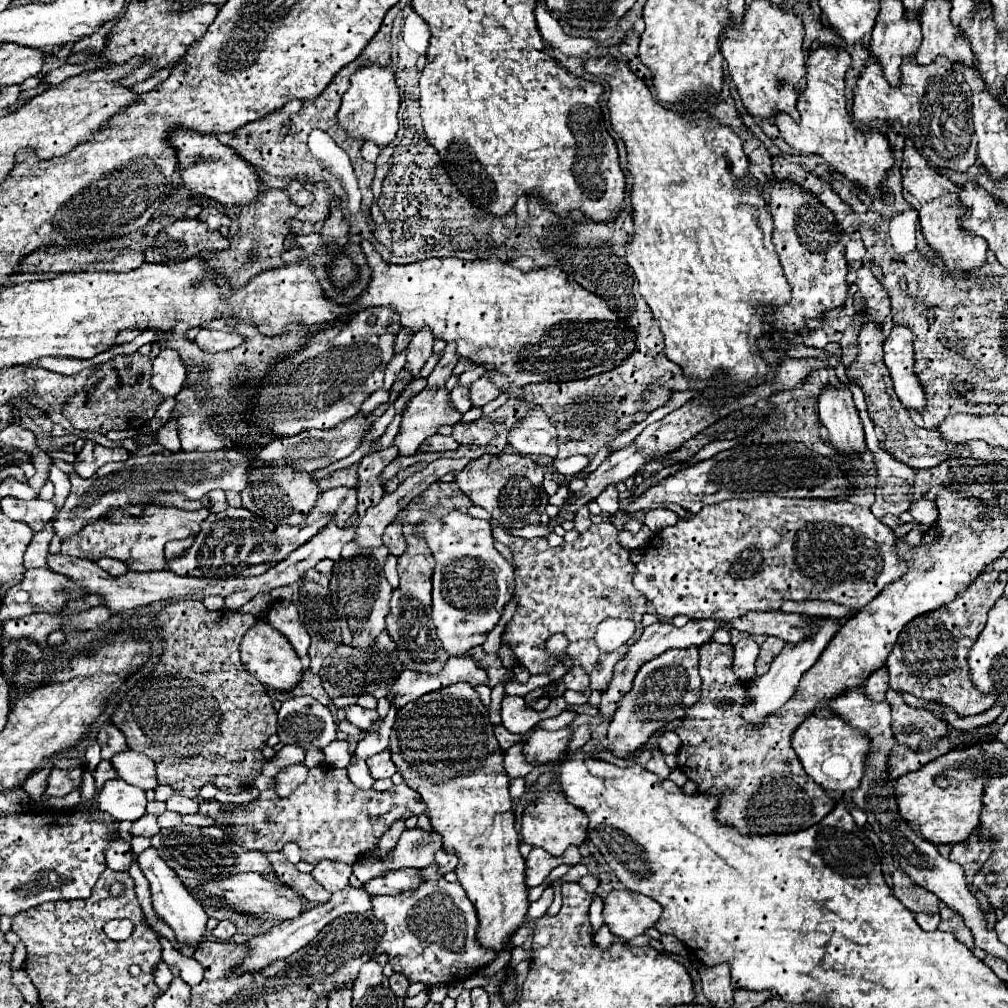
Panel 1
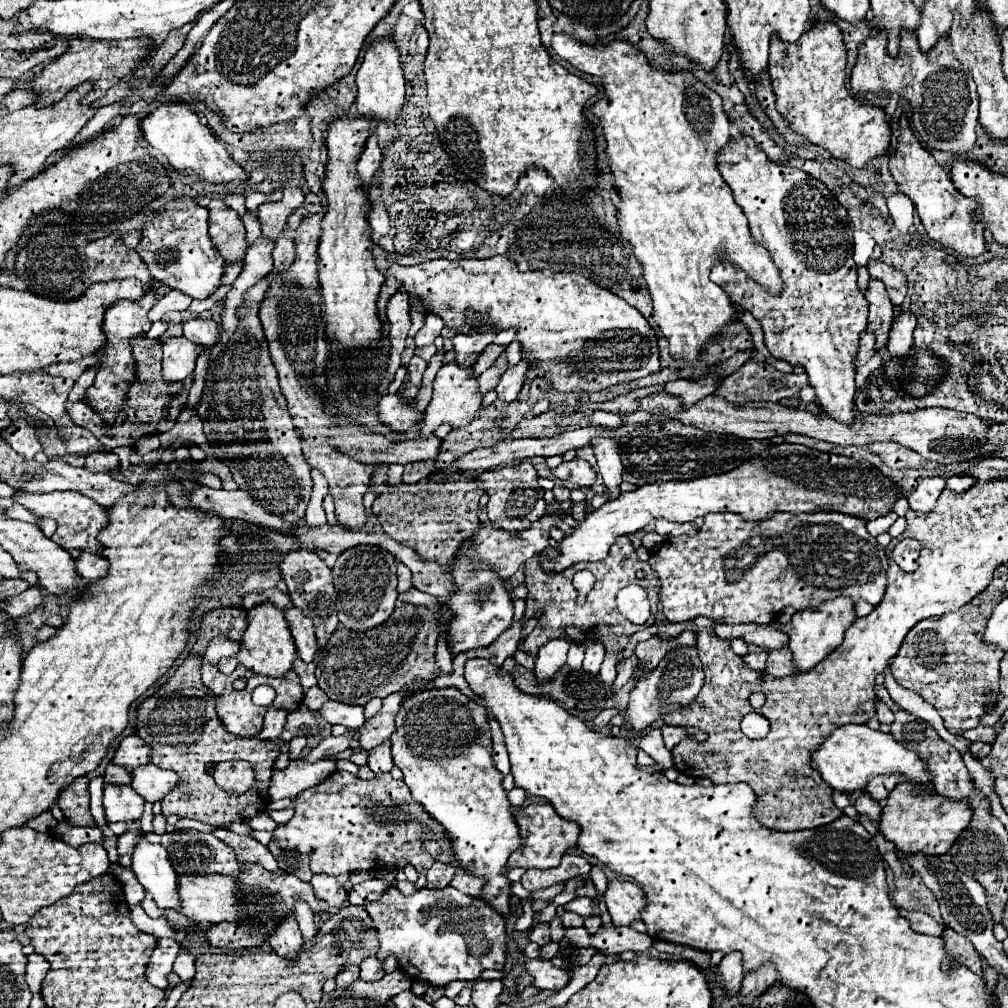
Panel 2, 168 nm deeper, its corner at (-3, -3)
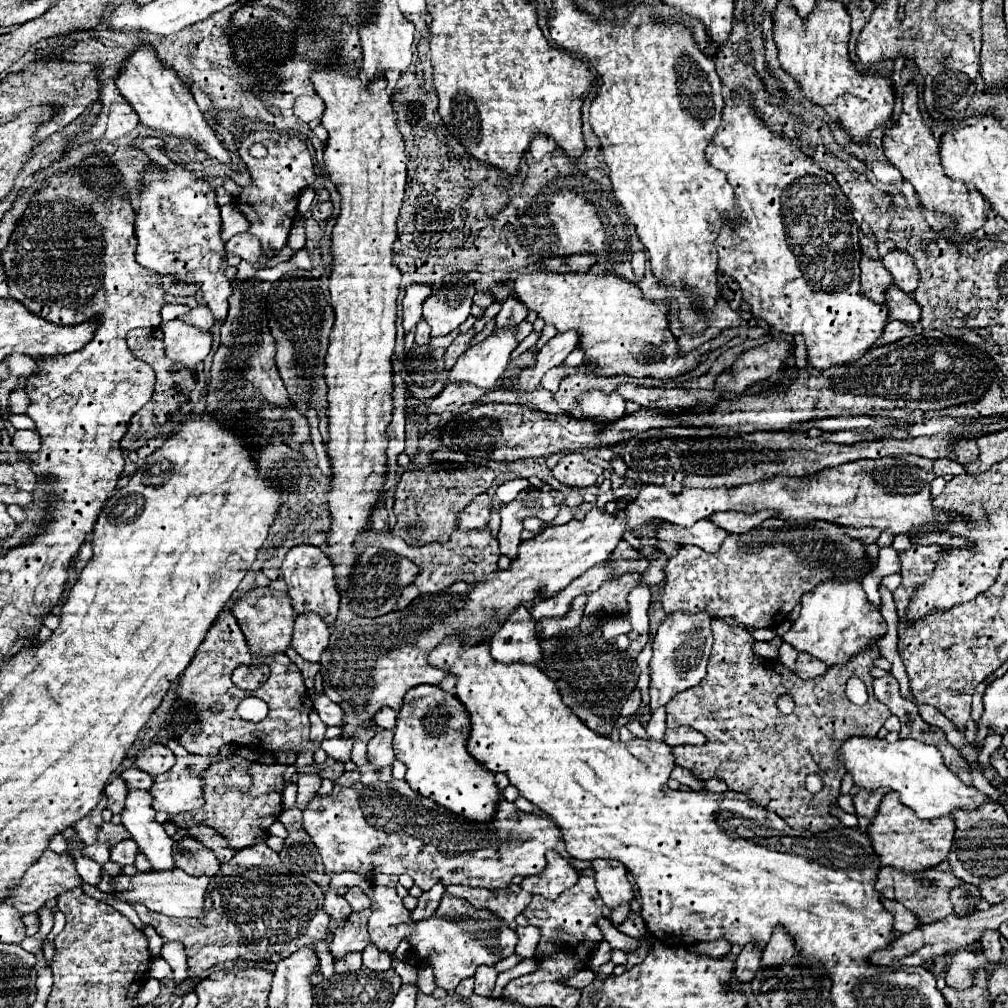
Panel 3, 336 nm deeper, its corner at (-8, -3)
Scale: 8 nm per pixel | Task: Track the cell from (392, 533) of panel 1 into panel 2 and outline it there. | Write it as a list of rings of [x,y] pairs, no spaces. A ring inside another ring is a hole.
[[[397,561],[397,577],[399,577],[399,591],[407,591],[411,587],[411,571],[407,565]]]

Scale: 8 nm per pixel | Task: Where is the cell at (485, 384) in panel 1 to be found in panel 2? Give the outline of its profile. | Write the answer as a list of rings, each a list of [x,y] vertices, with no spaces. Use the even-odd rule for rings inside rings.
[[[519,361],[515,367],[507,369],[507,371],[501,375],[501,379],[499,379],[497,387],[495,387],[497,399],[507,401],[507,403],[509,403],[509,401],[515,401],[517,395],[519,395],[519,391],[521,391],[521,387],[523,387],[523,383],[525,383],[527,369],[529,369],[529,365],[523,363],[523,361]]]

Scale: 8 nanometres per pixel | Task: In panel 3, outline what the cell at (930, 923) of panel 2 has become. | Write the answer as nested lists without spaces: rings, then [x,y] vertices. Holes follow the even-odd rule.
[[[882,899],[882,907],[892,913],[892,917],[894,917],[894,929],[896,929],[896,931],[906,933],[906,931],[918,927],[918,919],[914,919],[914,917],[902,907],[902,903]]]

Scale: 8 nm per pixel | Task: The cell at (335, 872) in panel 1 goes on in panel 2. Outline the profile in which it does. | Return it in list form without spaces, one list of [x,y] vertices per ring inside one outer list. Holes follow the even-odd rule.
[[[313,875],[311,885],[317,893],[317,897],[325,897],[331,905],[343,905],[349,899],[349,893],[345,891],[345,881],[349,881],[349,875],[329,877],[329,875]]]

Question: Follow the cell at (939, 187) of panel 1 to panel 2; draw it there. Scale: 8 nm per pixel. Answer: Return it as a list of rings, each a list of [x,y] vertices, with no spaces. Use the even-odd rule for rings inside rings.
[[[905,115],[901,117],[899,145],[897,145],[895,155],[889,159],[889,169],[891,169],[893,179],[899,185],[899,191],[905,193],[913,201],[913,205],[919,213],[919,219],[921,219],[927,235],[933,241],[937,241],[949,249],[955,249],[961,257],[979,257],[985,251],[983,227],[979,225],[979,221],[975,217],[975,209],[977,209],[975,199],[969,199],[955,189],[953,181],[949,179],[949,173],[915,139]]]

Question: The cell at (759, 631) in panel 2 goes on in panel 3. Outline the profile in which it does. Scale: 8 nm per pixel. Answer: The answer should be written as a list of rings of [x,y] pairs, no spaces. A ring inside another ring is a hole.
[[[782,643],[782,645],[780,645],[780,655],[778,655],[778,659],[780,659],[788,669],[792,669],[792,671],[794,671],[796,657],[798,657],[798,651],[794,651],[792,645],[788,645],[788,643]]]

